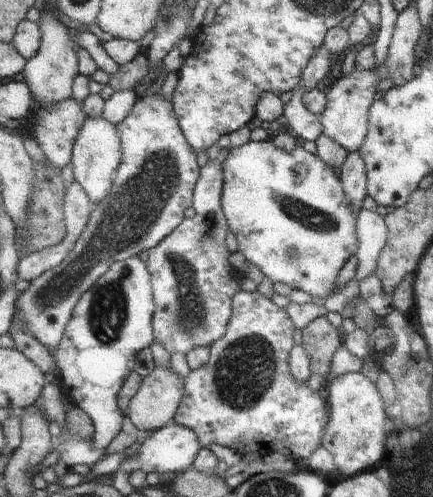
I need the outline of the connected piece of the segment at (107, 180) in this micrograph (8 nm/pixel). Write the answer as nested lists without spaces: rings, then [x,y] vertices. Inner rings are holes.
[[[87,116],[73,148],[73,175],[94,203],[109,196],[122,159],[123,142],[117,125],[103,116]]]

